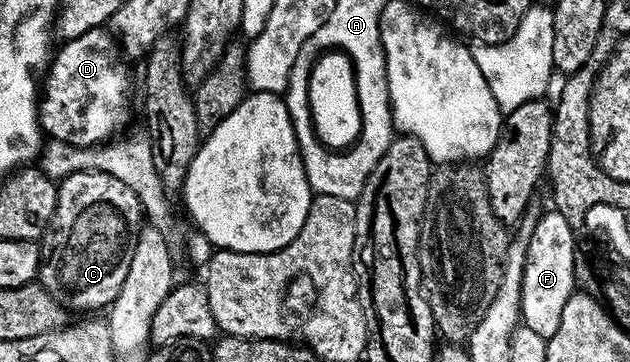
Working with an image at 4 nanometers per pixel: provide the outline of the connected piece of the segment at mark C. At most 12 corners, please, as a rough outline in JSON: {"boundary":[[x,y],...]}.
{"boundary":[[120,179],[58,185],[37,280],[68,311],[113,305],[143,228]]}

